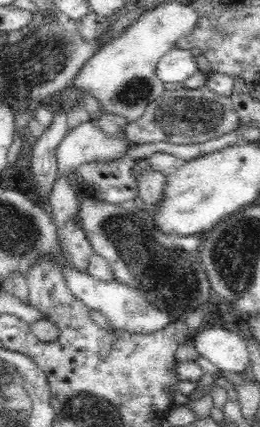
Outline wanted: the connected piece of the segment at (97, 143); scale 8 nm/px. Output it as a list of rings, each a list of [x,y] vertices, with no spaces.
[[[91,121],[68,129],[63,140],[53,150],[55,153],[55,180],[67,178],[79,165],[94,160],[121,158],[131,142],[127,137],[111,139]]]

